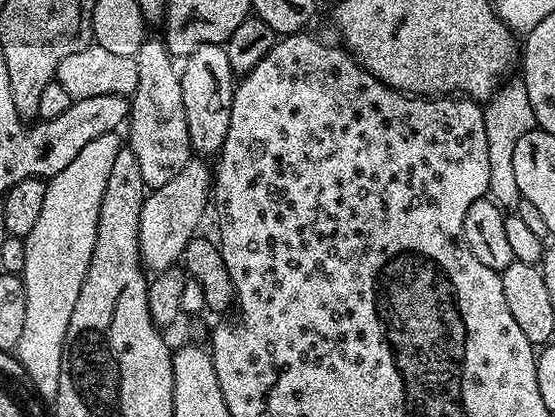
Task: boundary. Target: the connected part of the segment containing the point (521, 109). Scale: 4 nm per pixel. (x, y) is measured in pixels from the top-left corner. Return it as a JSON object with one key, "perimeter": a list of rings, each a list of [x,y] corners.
{"perimeter":[[[521,79],[507,80],[498,92],[485,102],[484,127],[488,135],[488,175],[490,176],[489,196],[503,210],[514,211],[522,200],[520,186],[516,183],[516,170],[512,168],[512,155],[516,151],[516,143],[520,143],[520,135],[532,131],[536,127],[532,103],[528,99],[526,85]]]}

